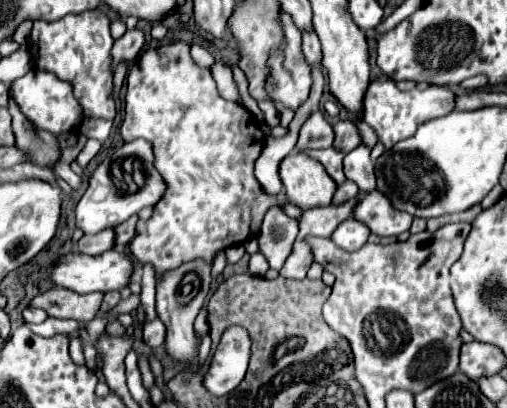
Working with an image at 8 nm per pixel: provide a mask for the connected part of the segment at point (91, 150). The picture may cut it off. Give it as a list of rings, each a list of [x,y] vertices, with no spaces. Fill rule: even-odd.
[[[88,140],[88,142],[86,142],[86,146],[84,146],[84,150],[78,154],[76,162],[78,162],[78,164],[84,168],[84,166],[86,166],[86,164],[88,164],[88,162],[90,162],[90,160],[92,160],[96,154],[98,154],[100,146],[102,146],[102,144],[100,144],[98,140]]]

